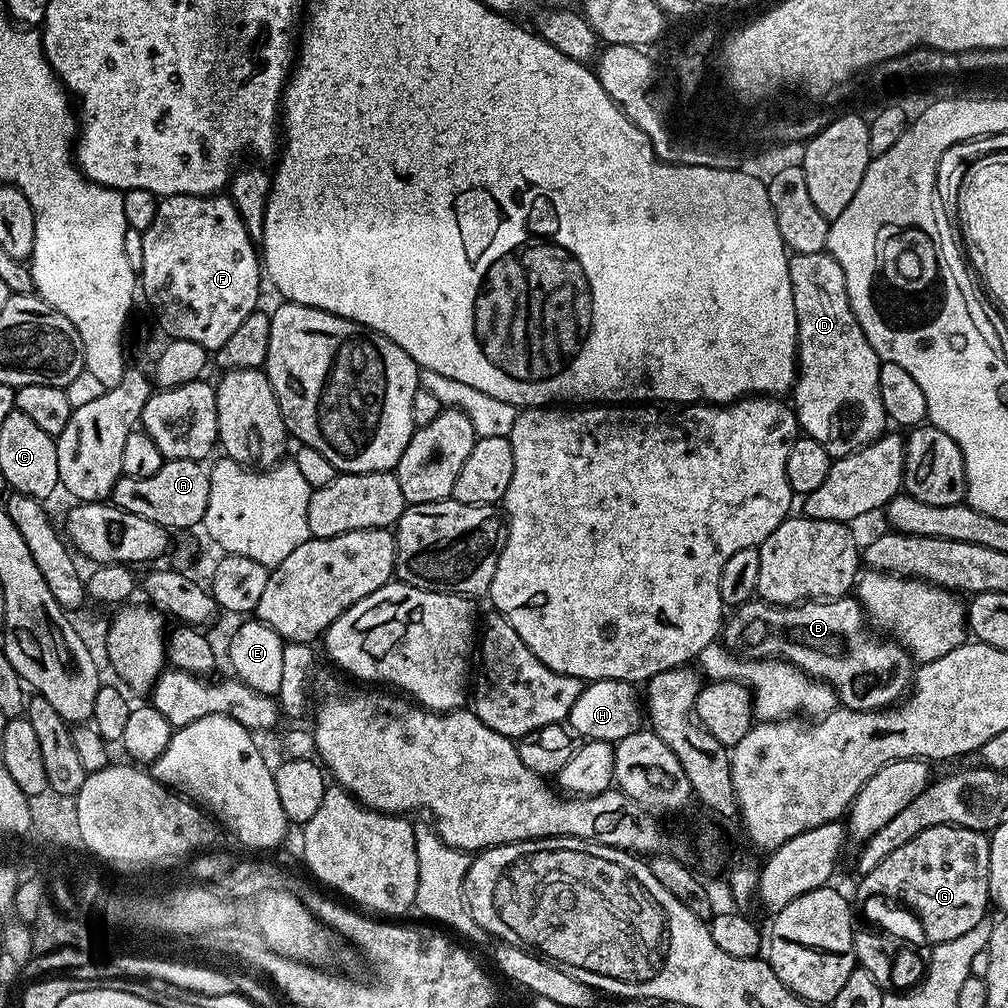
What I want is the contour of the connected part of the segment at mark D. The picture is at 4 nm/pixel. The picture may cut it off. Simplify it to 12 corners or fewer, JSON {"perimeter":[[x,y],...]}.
{"perimeter":[[826,250],[791,253],[797,425],[829,456],[885,435],[880,356]]}

